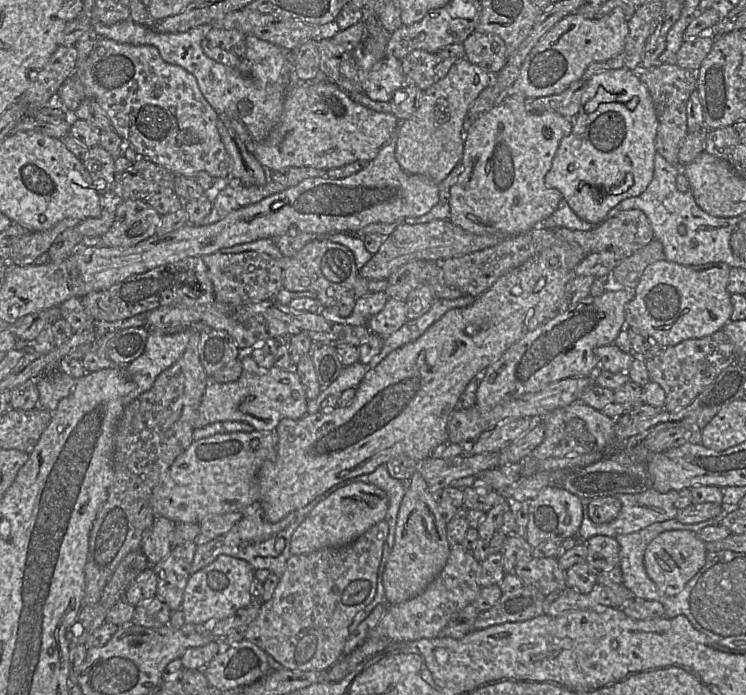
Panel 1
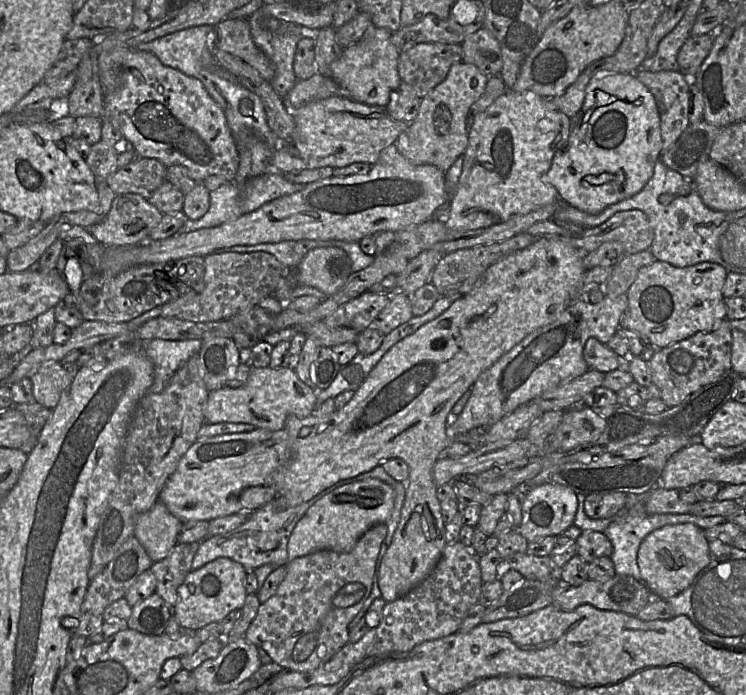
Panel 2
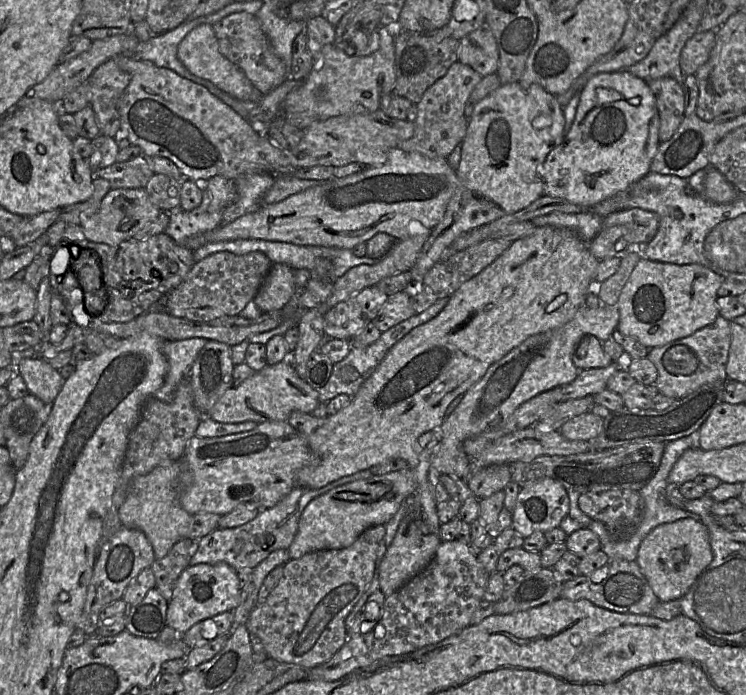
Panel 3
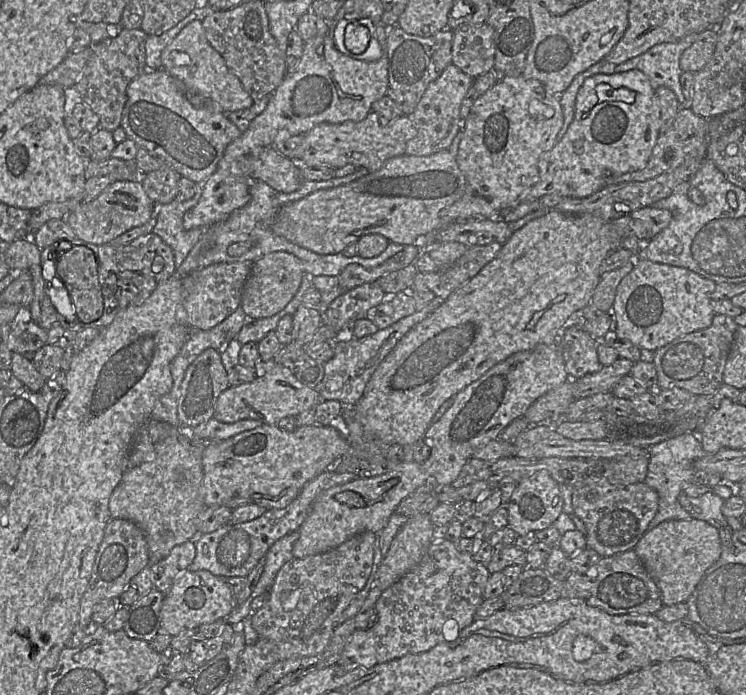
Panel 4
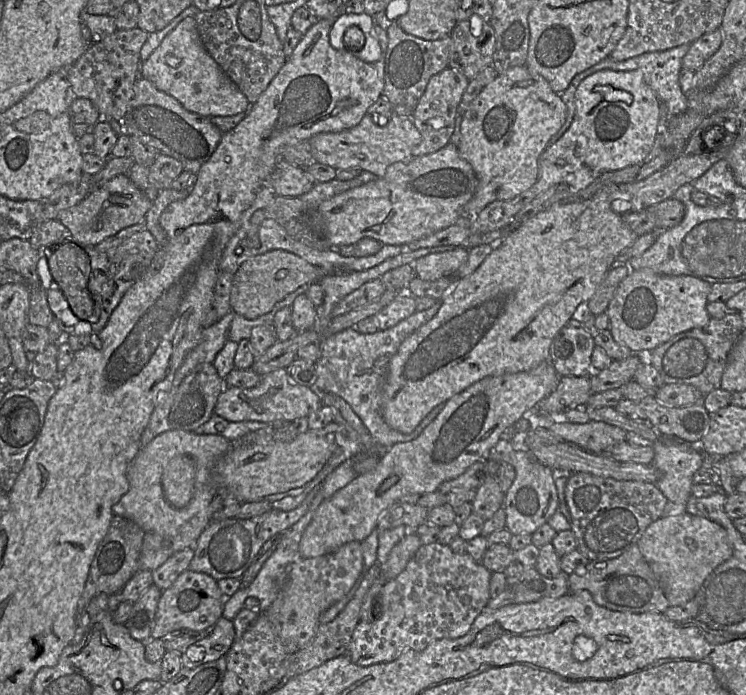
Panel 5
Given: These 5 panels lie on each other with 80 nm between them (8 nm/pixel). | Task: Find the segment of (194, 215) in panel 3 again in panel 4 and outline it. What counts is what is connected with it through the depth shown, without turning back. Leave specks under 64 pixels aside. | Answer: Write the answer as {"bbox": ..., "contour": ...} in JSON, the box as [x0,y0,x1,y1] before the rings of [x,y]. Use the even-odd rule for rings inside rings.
{"bbox":[153,184,206,268],"contour":[[[198,184],[198,191],[192,198],[185,201],[175,199],[157,208],[153,233],[161,237],[173,250],[175,268],[181,266],[206,230],[204,227],[185,229],[183,226],[184,214],[193,208],[201,198],[201,185]]]}

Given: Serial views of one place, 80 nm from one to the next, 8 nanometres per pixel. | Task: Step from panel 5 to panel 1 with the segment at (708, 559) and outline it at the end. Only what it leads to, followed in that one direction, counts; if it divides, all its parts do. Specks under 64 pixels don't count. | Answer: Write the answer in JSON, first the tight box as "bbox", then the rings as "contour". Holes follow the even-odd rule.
{"bbox":[644,530,706,595],"contour":[[[669,530],[662,532],[647,546],[644,566],[649,578],[666,595],[676,595],[706,563],[706,543],[696,533],[689,530]]]}

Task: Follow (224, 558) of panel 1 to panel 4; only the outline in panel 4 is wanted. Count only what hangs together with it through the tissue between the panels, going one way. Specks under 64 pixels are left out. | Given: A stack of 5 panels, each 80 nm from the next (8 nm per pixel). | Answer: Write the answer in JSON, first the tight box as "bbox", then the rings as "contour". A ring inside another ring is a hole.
{"bbox":[159,569,236,637],"contour":[[[187,569],[178,575],[171,590],[164,597],[159,633],[167,633],[174,637],[185,630],[227,619],[235,606],[236,598],[224,577],[215,576],[207,570]]]}

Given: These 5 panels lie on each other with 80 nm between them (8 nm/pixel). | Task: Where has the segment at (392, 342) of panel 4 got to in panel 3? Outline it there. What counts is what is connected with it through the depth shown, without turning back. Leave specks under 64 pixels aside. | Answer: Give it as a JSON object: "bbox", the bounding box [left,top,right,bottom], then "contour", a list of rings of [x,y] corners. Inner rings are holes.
{"bbox":[319,297,449,402],"contour":[[[449,297],[438,298],[427,310],[416,313],[410,318],[400,322],[387,331],[381,333],[378,340],[369,346],[361,347],[352,345],[349,354],[340,362],[333,365],[333,370],[328,382],[319,389],[320,402],[328,402],[340,394],[354,397],[364,381],[375,371],[377,366],[386,356],[388,351],[415,327],[422,325],[437,316],[447,305]]]}

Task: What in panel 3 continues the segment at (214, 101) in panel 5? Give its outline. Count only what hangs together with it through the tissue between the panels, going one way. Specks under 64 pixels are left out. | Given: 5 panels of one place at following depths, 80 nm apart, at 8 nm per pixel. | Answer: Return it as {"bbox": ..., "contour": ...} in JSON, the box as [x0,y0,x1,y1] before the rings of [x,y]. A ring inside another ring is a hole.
{"bbox":[177,23,263,102],"contour":[[[202,23],[192,29],[179,44],[177,55],[192,74],[212,82],[238,100],[256,102],[263,96],[252,85],[244,72],[221,53],[211,24]]]}

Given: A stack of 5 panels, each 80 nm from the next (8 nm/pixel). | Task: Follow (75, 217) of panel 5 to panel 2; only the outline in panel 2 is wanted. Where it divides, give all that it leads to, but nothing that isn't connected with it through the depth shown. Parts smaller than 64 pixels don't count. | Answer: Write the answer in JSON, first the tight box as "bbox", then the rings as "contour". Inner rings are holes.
{"bbox":[86,194,163,246],"contour":[[[119,194],[107,215],[86,229],[106,246],[135,245],[148,239],[162,217],[163,214],[143,196]]]}

